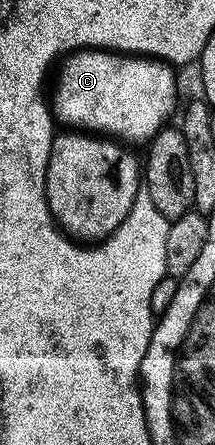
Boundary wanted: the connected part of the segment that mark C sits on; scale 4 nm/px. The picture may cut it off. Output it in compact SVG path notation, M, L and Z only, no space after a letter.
M77 51L62 60L58 71L59 84L55 87L55 99L53 95L53 114L62 126L63 123L67 126L64 128L72 132L110 137L127 145L147 145L172 122L170 119L177 105L179 83L175 80L176 72L160 60L116 55L109 51Z

